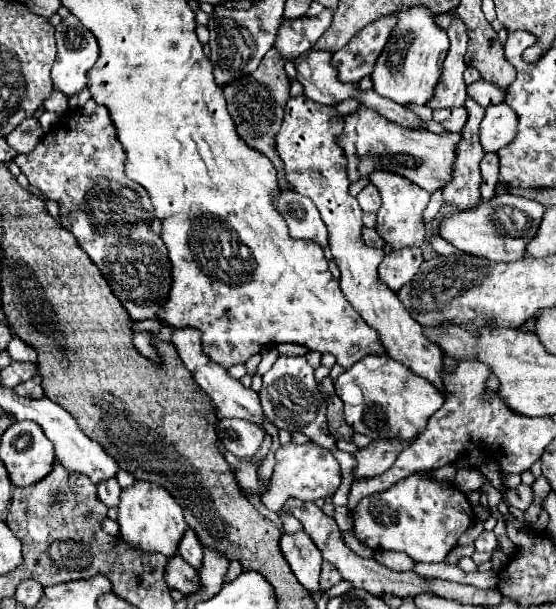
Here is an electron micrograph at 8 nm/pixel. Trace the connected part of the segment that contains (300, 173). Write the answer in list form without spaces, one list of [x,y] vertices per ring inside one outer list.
[[[290,97],[288,105],[284,109],[284,121],[280,131],[276,133],[276,151],[280,159],[284,161],[284,173],[286,181],[292,185],[296,193],[302,193],[310,197],[328,227],[328,241],[334,261],[340,269],[340,289],[350,301],[350,305],[356,309],[356,313],[378,333],[378,341],[382,341],[382,347],[386,353],[400,361],[402,365],[410,367],[414,373],[420,373],[424,379],[432,381],[442,389],[442,349],[432,343],[426,335],[422,325],[414,321],[406,309],[402,309],[402,303],[398,301],[396,293],[390,293],[378,281],[378,265],[382,263],[382,257],[386,255],[384,249],[366,247],[360,239],[362,231],[362,209],[356,201],[356,197],[348,195],[350,181],[346,177],[346,157],[342,157],[342,149],[336,145],[336,135],[342,133],[342,115],[334,107],[326,107],[320,103],[314,103],[300,97]]]

